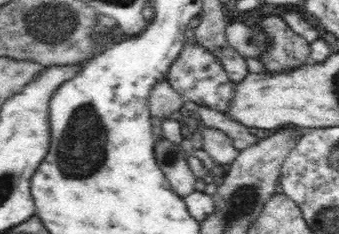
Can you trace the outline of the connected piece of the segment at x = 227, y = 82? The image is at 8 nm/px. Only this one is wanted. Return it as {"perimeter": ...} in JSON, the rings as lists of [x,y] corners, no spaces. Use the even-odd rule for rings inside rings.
{"perimeter":[[[190,39],[184,46],[184,50],[180,52],[179,58],[172,64],[167,72],[167,81],[172,88],[180,93],[185,100],[191,100],[198,106],[206,106],[225,113],[232,100],[233,88],[236,86],[230,75],[220,63],[220,60],[209,52],[202,43],[194,39]]]}

